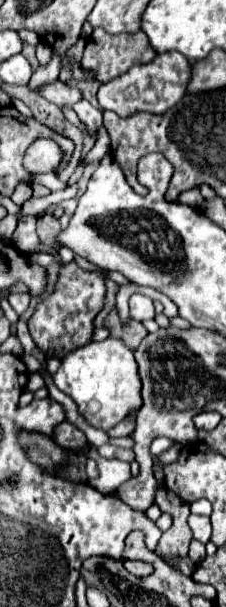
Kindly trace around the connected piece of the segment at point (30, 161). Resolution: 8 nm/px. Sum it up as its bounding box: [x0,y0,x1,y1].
[25,139,61,173]

